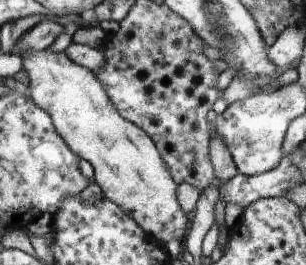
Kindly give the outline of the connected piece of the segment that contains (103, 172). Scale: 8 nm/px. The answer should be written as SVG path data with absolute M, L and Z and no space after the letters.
M42 50L22 56L31 81L30 91L33 100L44 108L53 119L56 129L64 141L80 158L88 161L94 169L94 179L101 188L102 195L120 204L128 215L131 215L140 226L162 243L172 239L184 241L188 225L191 225L187 211L179 202L179 184L174 179L171 167L160 153L159 147L151 135L133 121L127 120L112 103L107 88L95 72L77 64L66 52Z

